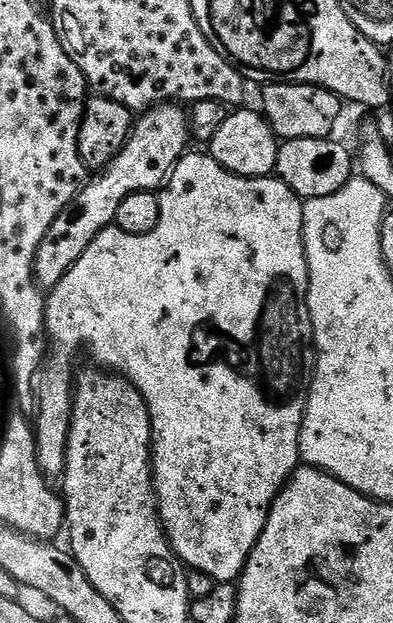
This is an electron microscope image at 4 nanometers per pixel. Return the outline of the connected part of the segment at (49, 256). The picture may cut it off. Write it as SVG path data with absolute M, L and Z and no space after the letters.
M180 104L154 105L140 114L134 120L133 129L119 155L111 159L106 169L100 170L84 182L83 187L77 190L75 200L60 213L55 223L51 223L51 231L43 235L43 243L39 243L39 251L33 264L37 286L42 291L57 286L63 275L67 275L67 271L71 271L71 267L79 263L79 255L83 255L83 251L91 247L93 240L104 229L110 228L116 222L119 203L123 203L123 199L127 199L127 195L132 193L160 190L176 167L178 159L185 156L190 145L189 118Z

